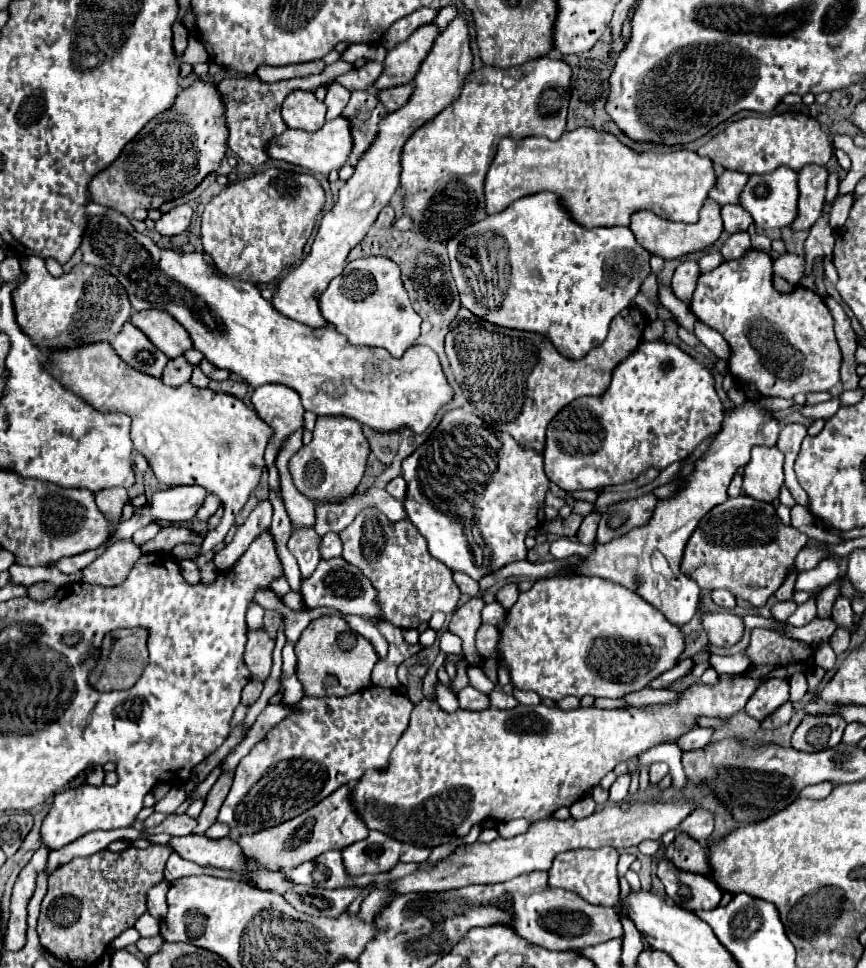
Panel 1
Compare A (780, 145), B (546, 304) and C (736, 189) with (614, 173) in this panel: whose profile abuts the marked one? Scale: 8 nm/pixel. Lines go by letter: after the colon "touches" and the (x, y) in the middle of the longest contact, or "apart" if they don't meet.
A: touches (704, 156)
B: touches (563, 205)
C: touches (713, 186)

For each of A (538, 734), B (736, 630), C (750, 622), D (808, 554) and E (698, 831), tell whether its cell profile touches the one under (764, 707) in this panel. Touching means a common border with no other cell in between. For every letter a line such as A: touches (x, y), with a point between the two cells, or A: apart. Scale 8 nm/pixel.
A: touches (763, 684)
B: apart
C: apart
D: apart
E: apart

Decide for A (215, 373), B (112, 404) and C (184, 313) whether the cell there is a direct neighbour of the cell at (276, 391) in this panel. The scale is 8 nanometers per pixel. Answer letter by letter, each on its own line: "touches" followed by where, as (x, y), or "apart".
A: apart
B: touches (269, 438)
C: touches (289, 387)

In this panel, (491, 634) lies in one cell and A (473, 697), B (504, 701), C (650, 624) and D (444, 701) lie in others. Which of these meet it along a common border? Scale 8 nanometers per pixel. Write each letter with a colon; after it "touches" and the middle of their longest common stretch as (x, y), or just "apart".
A: apart
B: apart
C: touches (497, 641)
D: apart

